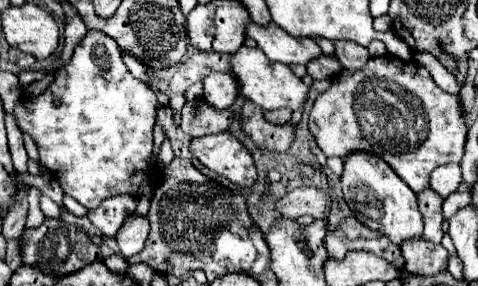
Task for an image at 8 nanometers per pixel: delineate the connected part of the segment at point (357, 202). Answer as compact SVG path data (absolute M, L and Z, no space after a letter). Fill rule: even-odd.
M356 152L344 158L344 174L342 174L342 190L344 200L350 206L352 214L370 230L378 230L390 238L394 244L402 244L406 240L422 238L424 222L416 204L416 194L400 180L382 158L372 156L368 152Z

